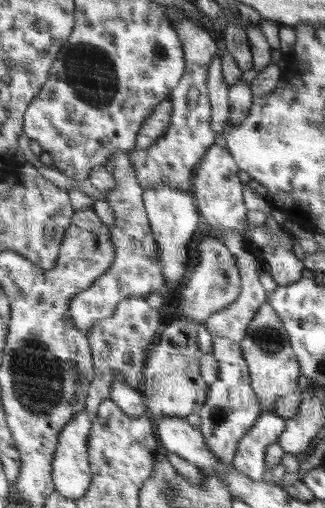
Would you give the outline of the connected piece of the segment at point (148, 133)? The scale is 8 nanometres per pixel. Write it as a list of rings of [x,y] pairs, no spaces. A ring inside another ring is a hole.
[[[168,99],[154,107],[152,115],[144,121],[142,129],[136,134],[135,148],[147,150],[164,135],[170,124],[172,102]]]

